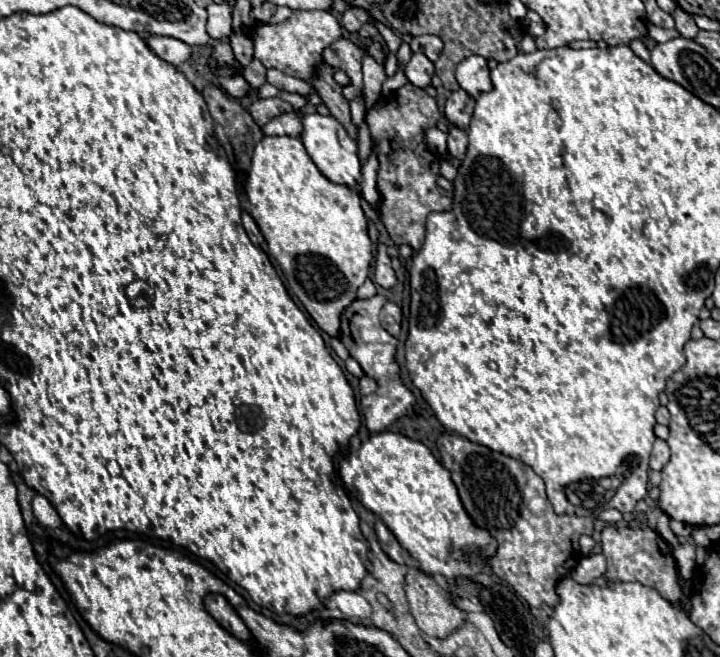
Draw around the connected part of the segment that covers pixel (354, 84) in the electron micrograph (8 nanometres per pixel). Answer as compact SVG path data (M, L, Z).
M341 37L337 43L331 43L323 51L323 61L333 69L341 69L349 77L349 85L343 87L343 95L347 101L359 97L363 93L363 75L361 75L361 57L363 51L349 39Z

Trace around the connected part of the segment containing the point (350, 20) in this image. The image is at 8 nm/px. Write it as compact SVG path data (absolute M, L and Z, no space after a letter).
M351 7L351 9L347 9L347 11L343 13L341 25L343 25L345 31L355 33L355 31L361 29L361 25L367 23L367 19L369 19L369 13L367 13L367 11L363 11L363 9L359 9L359 7Z

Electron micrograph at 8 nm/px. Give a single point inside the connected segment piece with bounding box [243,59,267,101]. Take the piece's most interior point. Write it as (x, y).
(254, 73)

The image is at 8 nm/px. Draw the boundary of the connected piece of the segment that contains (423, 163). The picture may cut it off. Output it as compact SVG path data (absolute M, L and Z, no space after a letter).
M405 83L389 101L377 101L367 111L365 121L371 131L373 151L379 161L377 191L381 195L383 225L387 227L393 243L409 245L413 251L421 249L425 239L425 219L431 211L451 211L453 195L437 185L441 159L427 149L423 133L437 125L439 109L425 89Z

